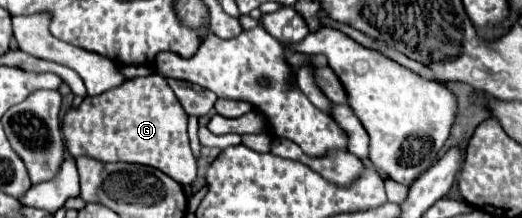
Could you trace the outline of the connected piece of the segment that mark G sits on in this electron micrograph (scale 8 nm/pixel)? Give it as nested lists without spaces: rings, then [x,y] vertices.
[[[161,74],[133,78],[99,96],[87,96],[83,104],[65,114],[63,138],[73,158],[89,156],[101,162],[133,162],[163,170],[187,186],[197,176],[197,162],[187,138],[189,116],[181,110],[173,90]]]

